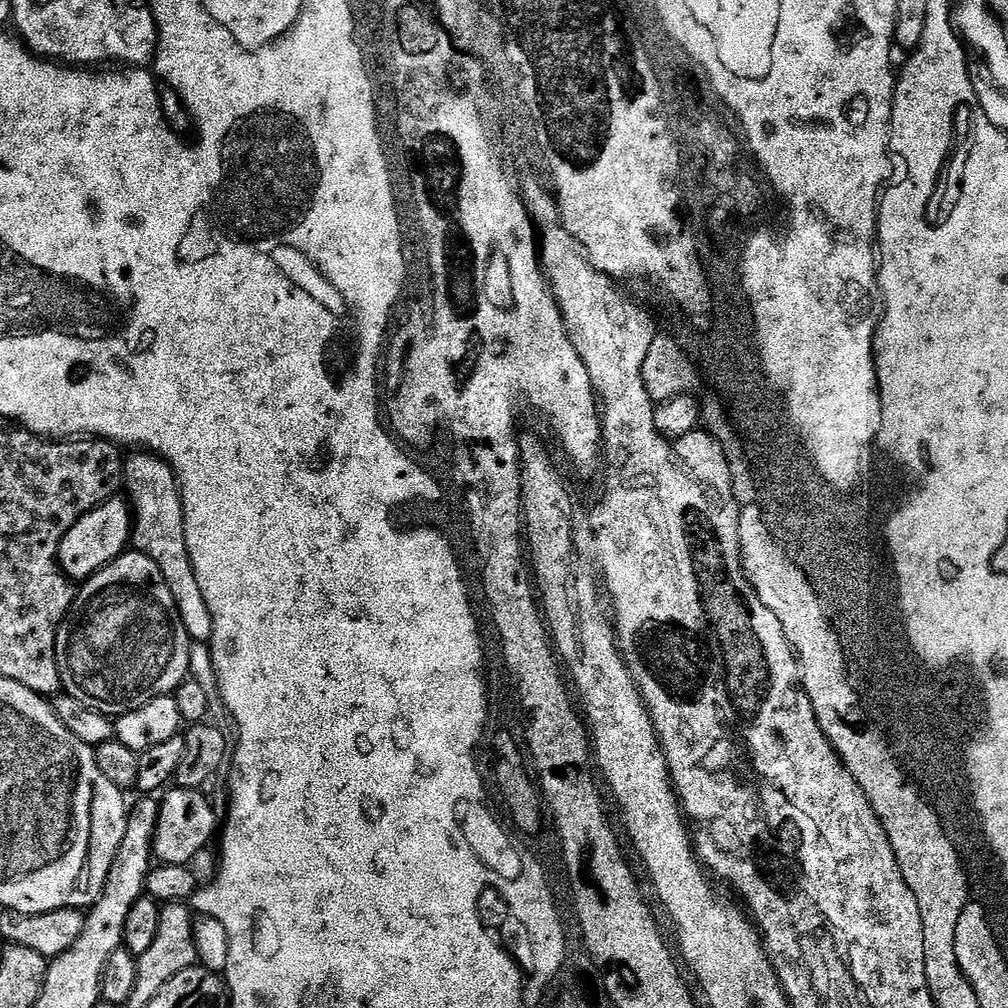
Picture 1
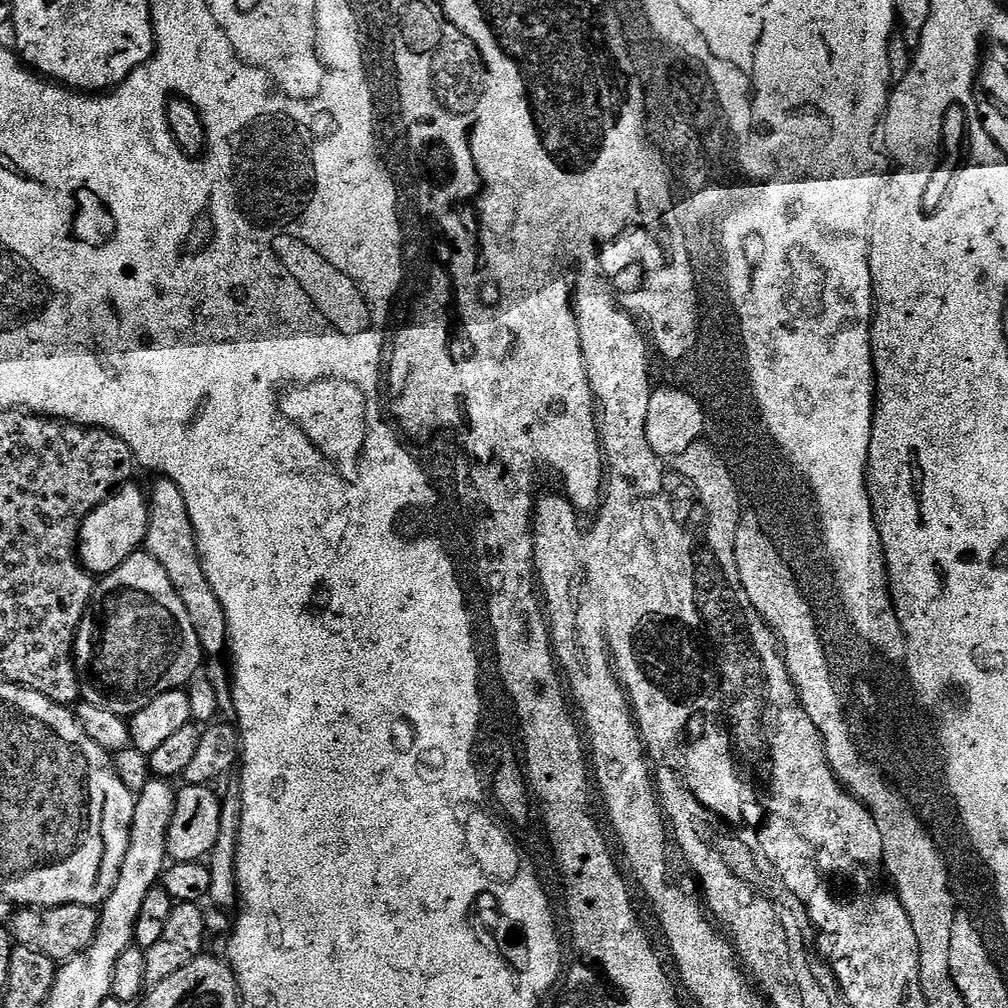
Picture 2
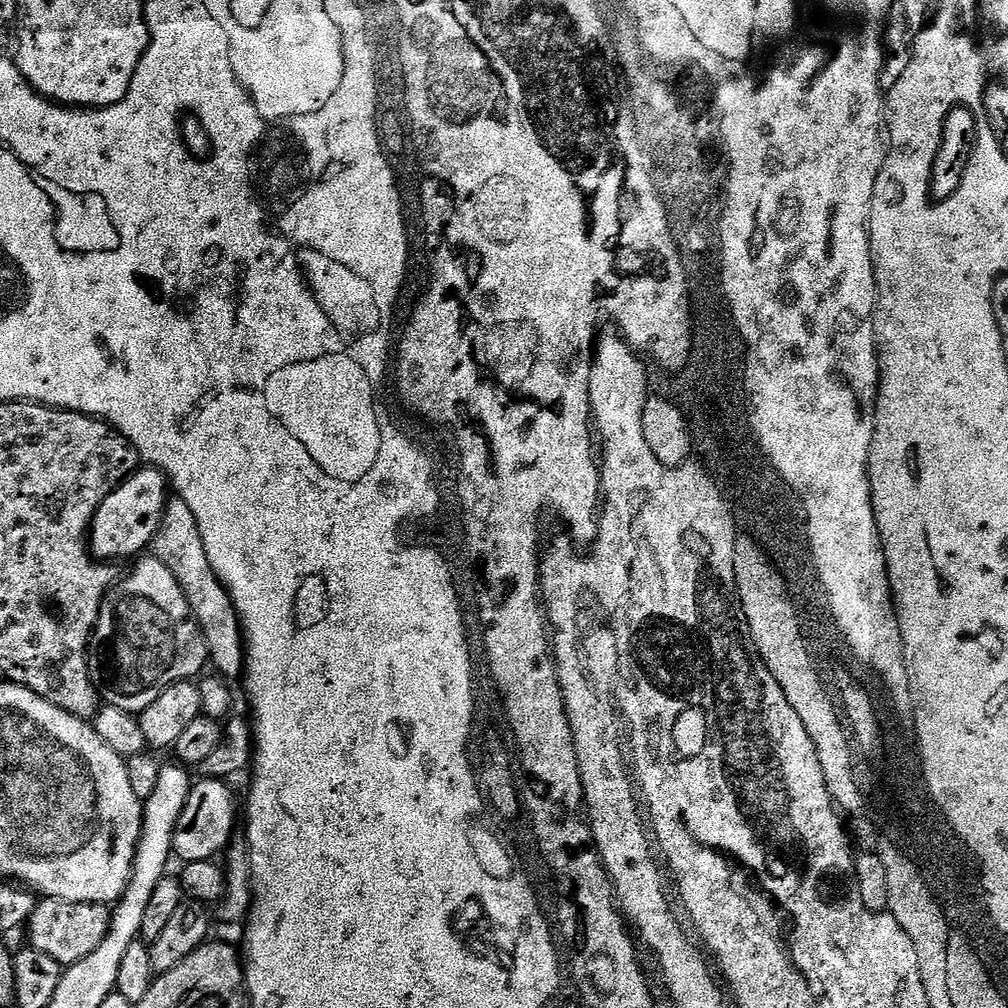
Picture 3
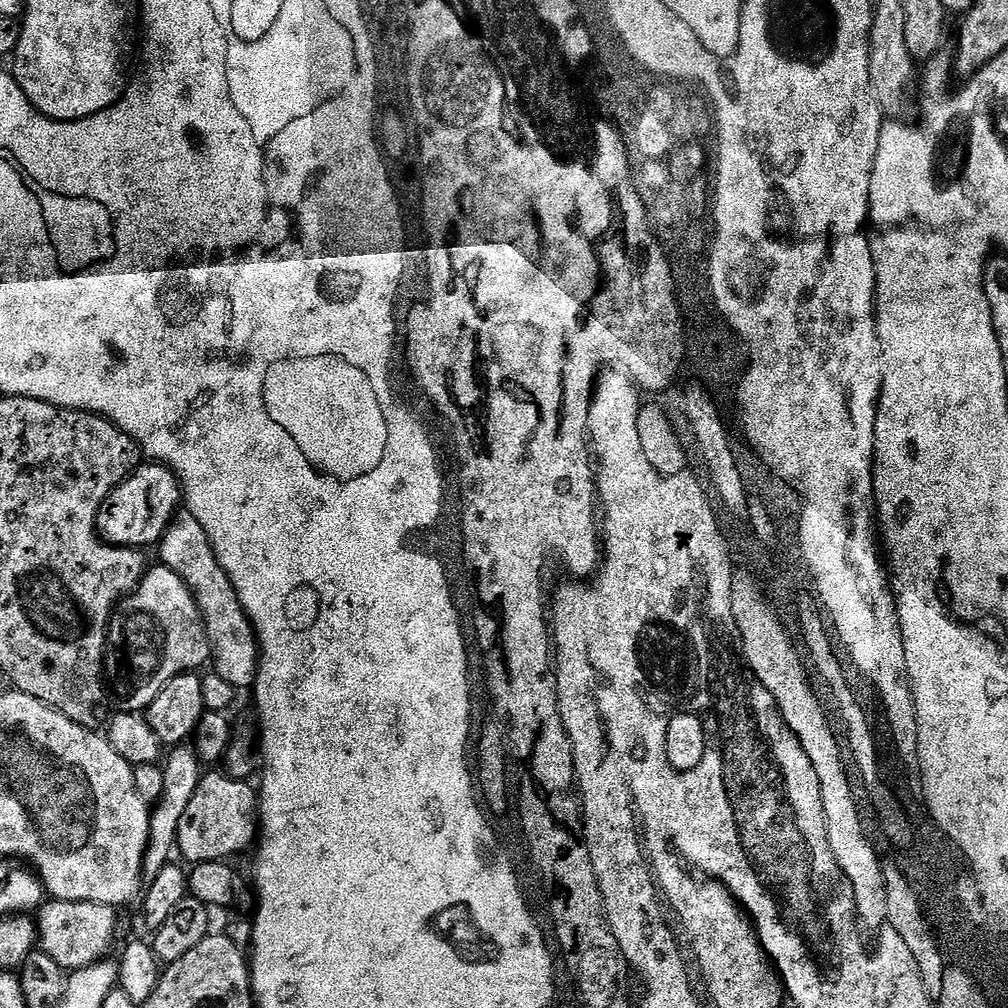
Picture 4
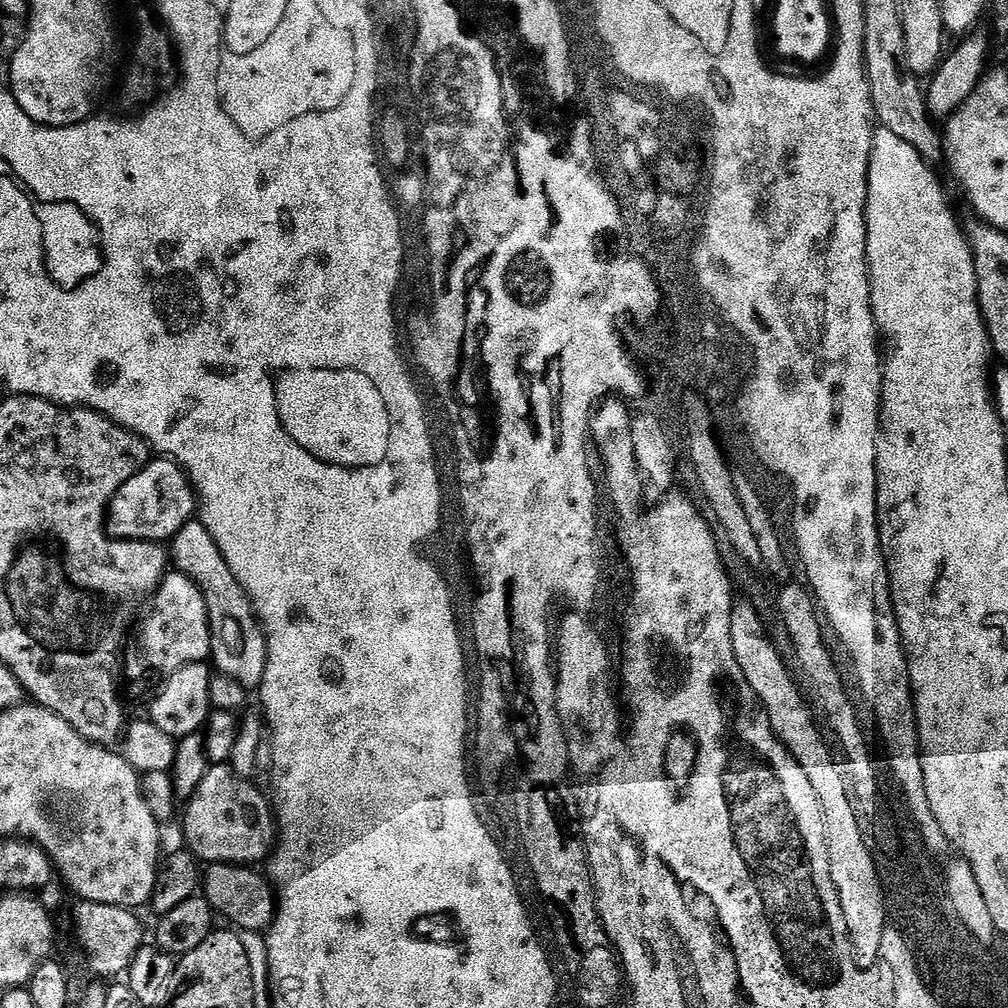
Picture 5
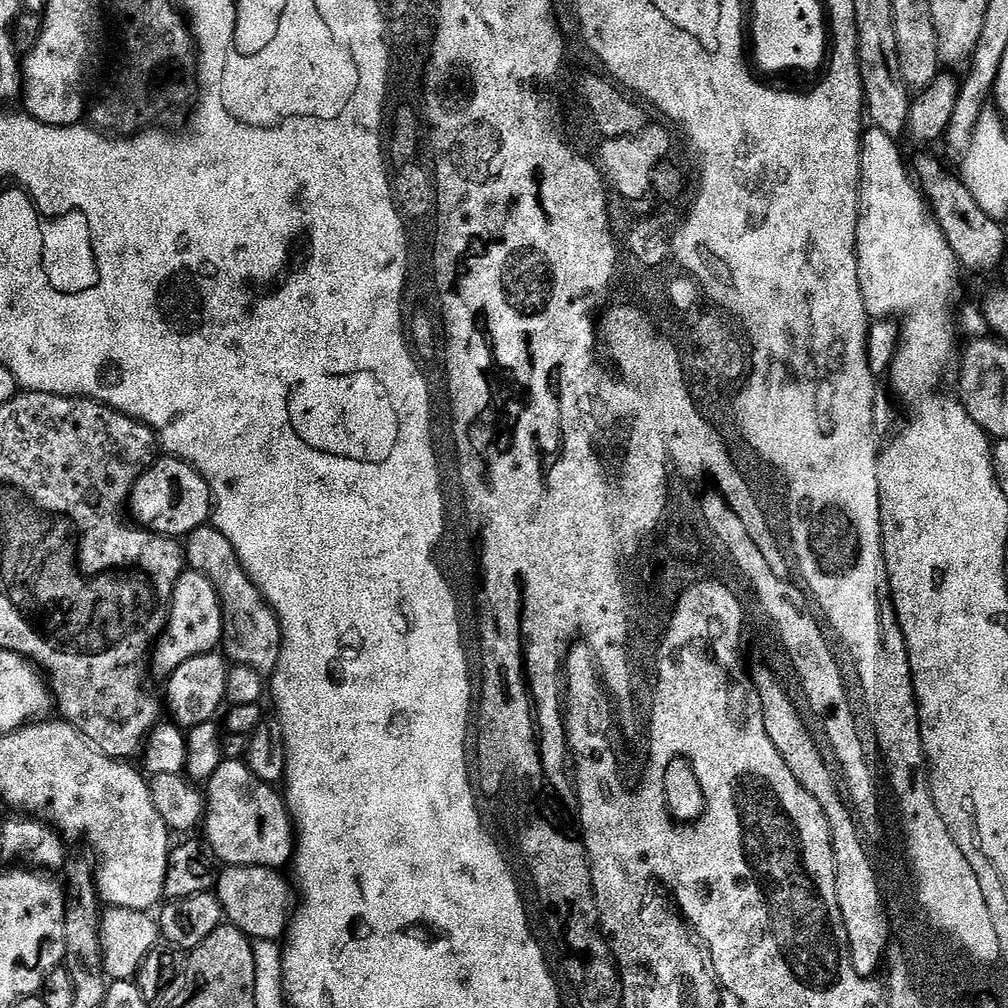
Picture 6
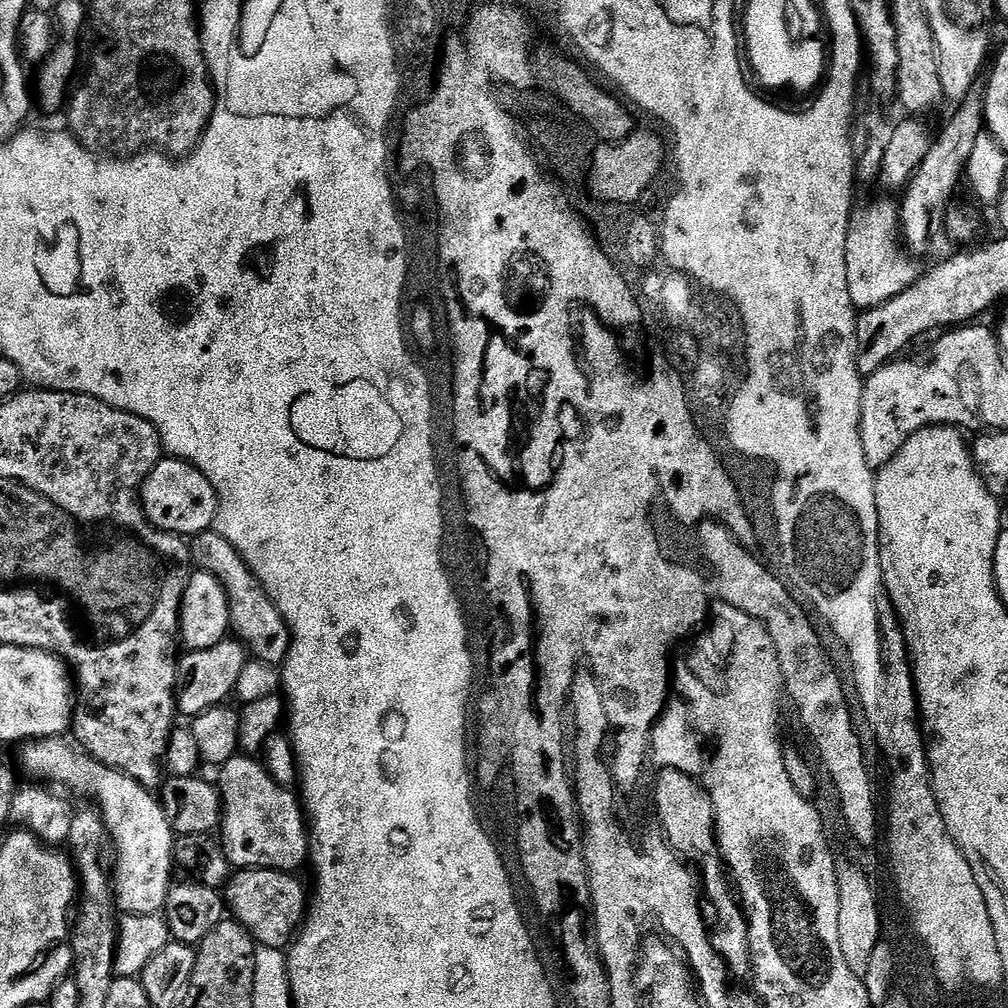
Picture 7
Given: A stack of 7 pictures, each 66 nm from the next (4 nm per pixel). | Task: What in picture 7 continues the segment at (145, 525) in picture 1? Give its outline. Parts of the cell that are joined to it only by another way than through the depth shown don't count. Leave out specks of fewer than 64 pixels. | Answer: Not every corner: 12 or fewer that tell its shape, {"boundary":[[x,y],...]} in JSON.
{"boundary":[[215,530],[191,537],[193,565],[222,582],[231,631],[283,665],[290,639],[268,591]]}

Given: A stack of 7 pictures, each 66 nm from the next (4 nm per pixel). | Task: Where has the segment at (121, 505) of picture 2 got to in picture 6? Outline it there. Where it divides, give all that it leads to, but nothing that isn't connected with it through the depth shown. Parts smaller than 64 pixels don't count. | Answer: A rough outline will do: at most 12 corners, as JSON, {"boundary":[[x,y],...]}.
{"boundary":[[157,459],[137,478],[130,516],[186,538],[213,507],[202,474]]}

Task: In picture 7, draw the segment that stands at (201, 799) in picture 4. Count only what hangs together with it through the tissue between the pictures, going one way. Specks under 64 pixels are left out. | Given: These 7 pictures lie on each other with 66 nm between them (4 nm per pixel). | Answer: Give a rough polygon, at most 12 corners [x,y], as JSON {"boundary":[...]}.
{"boundary":[[259,759],[219,769],[218,829],[233,869],[310,860],[299,795]]}

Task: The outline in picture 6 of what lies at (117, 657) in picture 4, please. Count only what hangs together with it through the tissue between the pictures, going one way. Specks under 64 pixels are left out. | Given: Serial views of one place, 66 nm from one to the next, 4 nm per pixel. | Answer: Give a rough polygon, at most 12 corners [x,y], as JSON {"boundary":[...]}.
{"boundary":[[186,570],[168,606],[150,668],[171,676],[182,662],[217,651],[220,599]]}

